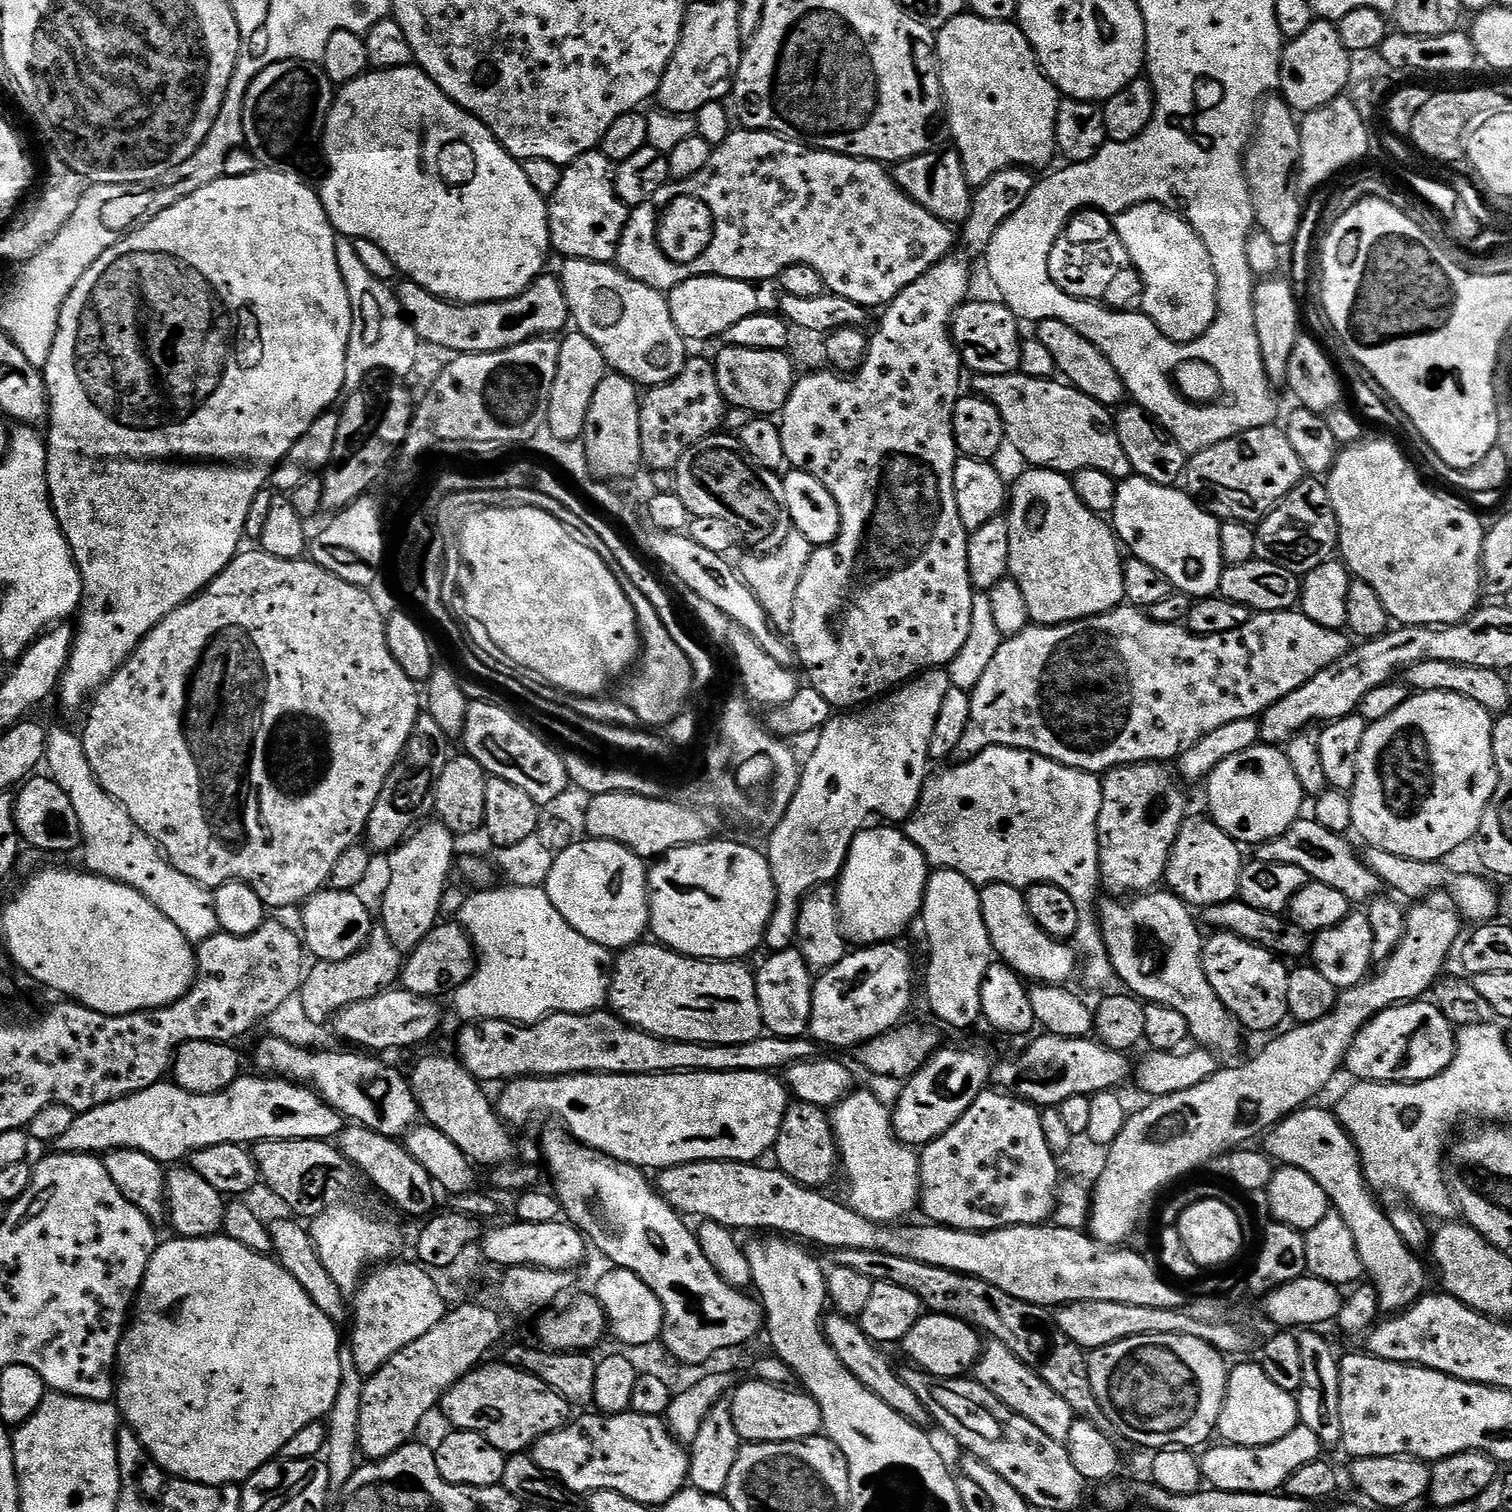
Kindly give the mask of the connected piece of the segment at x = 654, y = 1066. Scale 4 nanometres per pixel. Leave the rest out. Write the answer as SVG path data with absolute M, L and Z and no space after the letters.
M608 1010L594 1012L559 1012L536 1024L511 1024L505 1020L478 1020L463 1025L456 1044L460 1047L458 1059L470 1075L481 1082L500 1080L511 1082L525 1076L551 1078L581 1074L609 1076L658 1076L662 1072L770 1072L779 1073L792 1064L811 1060L818 1048L811 1039L780 1037L765 1034L745 1044L687 1044L677 1040L663 1040L640 1032L624 1023Z

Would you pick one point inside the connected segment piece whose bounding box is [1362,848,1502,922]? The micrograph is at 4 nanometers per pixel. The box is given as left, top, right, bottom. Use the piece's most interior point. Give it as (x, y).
(1473, 897)

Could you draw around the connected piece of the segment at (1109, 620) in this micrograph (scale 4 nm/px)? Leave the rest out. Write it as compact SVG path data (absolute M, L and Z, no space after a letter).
M1121 606L1100 616L1091 616L1081 620L1069 620L1066 624L1037 624L1023 628L1017 636L1001 639L998 654L994 654L990 666L978 678L978 684L970 689L970 722L966 722L966 734L962 734L962 742L958 742L954 753L957 761L971 760L973 756L982 754L982 750L994 746L1006 746L1033 752L1051 760L1057 760L1071 768L1083 772L1103 774L1112 768L1121 768L1127 764L1151 764L1153 762L1172 762L1179 758L1190 746L1194 746L1206 734L1218 730L1218 726L1226 726L1226 722L1239 720L1255 720L1264 715L1264 711L1274 702L1286 698L1298 686L1305 684L1314 674L1318 674L1326 666L1338 662L1350 651L1349 637L1339 628L1318 626L1318 622L1310 622L1299 610L1290 612L1257 612L1252 619L1238 630L1230 630L1230 634L1217 636L1196 636L1187 627L1178 624L1154 624L1151 615L1145 614L1135 606Z

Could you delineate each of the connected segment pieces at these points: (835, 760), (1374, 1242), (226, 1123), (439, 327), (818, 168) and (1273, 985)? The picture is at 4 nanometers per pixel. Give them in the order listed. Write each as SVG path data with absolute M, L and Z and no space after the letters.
M930 668L883 698L869 703L863 710L848 710L843 714L833 715L820 729L808 761L803 761L800 785L793 801L790 802L785 817L766 840L768 865L776 887L776 908L772 911L768 929L764 932L763 947L768 948L769 953L786 951L793 947L801 900L815 888L823 888L839 881L850 846L871 821L868 820L871 816L885 816L888 819L885 821L888 822L904 822L912 815L916 803L920 801L925 780L930 776L930 734L934 734L938 710L942 710L942 701L952 688L952 680L944 668Z
M1305 1106L1284 1117L1267 1133L1264 1142L1263 1151L1269 1153L1273 1161L1289 1168L1306 1170L1306 1174L1310 1174L1310 1178L1314 1178L1314 1182L1326 1190L1335 1215L1340 1216L1354 1234L1361 1269L1376 1288L1381 1313L1403 1312L1425 1295L1421 1257L1402 1242L1401 1235L1391 1225L1387 1211L1382 1206L1380 1209L1379 1202L1372 1197L1375 1195L1364 1177L1360 1152L1350 1134L1340 1125L1335 1111Z
M241 1074L238 1079L231 1084L226 1090L222 1090L218 1094L190 1094L186 1090L182 1090L175 1082L161 1082L150 1086L141 1092L130 1094L126 1098L118 1098L114 1102L106 1102L106 1106L94 1106L94 1110L86 1110L76 1115L74 1122L70 1122L70 1130L66 1130L66 1134L62 1134L62 1138L58 1138L54 1148L57 1153L74 1152L77 1154L107 1154L117 1152L118 1150L138 1150L142 1154L150 1154L150 1158L154 1158L160 1164L165 1166L175 1165L177 1162L184 1162L192 1156L193 1153L206 1150L207 1147L222 1146L223 1143L239 1144L243 1146L251 1146L262 1142L263 1140L326 1140L331 1141L333 1138L339 1137L340 1133L346 1127L346 1121L340 1113L336 1112L311 1088L304 1087L303 1084L297 1084L287 1078L277 1078L274 1076L265 1076L263 1074Z
M548 275L537 276L528 289L514 298L485 304L453 304L450 300L430 294L413 280L401 279L395 285L394 291L400 309L412 323L416 337L425 345L433 344L436 348L445 348L452 352L448 354L473 356L506 350L527 340L552 338L569 327L570 317L564 287L555 275Z
M741 127L739 131L732 130L724 142L713 147L710 162L706 162L706 166L698 170L698 174L685 180L672 180L666 186L662 186L662 190L658 190L658 194L654 194L650 202L642 202L642 206L631 209L628 225L624 228L616 251L615 263L620 271L651 288L671 290L682 282L699 276L721 276L749 282L775 281L782 270L795 264L805 264L814 266L814 270L822 274L827 291L833 292L835 296L850 298L850 302L858 302L863 308L876 310L887 306L903 288L922 278L922 274L926 274L928 268L934 267L939 260L953 251L952 243L955 240L957 243L957 233L955 236L952 233L955 231L949 225L934 218L930 210L923 208L899 188L893 173L881 161L827 152L824 148L811 147L795 138L781 136L778 132L757 132L746 127Z
M1217 931L1204 941L1204 969L1210 986L1214 986L1214 994L1218 994L1245 1029L1268 1032L1271 1028L1279 1029L1279 1024L1289 1019L1286 990L1290 968L1275 952L1268 952L1229 932Z

